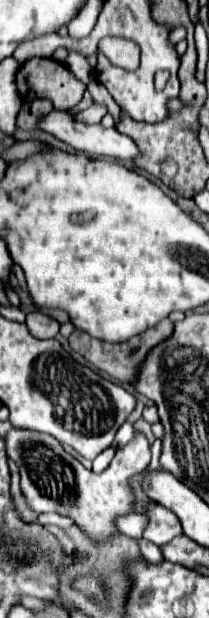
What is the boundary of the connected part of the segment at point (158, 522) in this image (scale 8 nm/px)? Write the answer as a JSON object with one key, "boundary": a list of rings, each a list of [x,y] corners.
{"boundary":[[[154,503],[154,505],[150,505],[150,509],[146,513],[150,517],[150,523],[142,535],[144,539],[162,547],[162,545],[170,543],[174,537],[182,535],[182,525],[180,525],[178,517],[172,511],[168,511],[166,507]]]}

